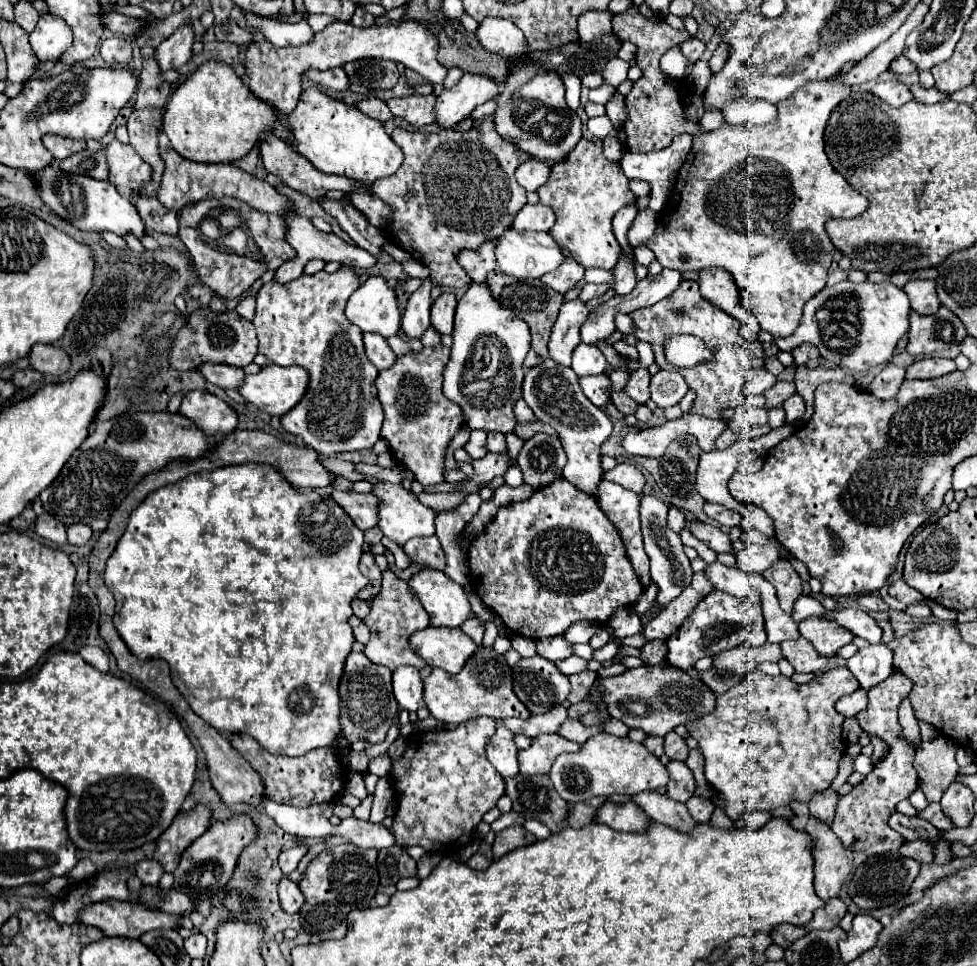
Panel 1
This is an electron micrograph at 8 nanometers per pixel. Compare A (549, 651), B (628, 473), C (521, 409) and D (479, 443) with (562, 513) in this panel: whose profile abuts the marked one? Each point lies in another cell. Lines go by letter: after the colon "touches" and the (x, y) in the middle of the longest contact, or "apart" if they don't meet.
A: touches (549, 637)
B: apart
C: apart
D: apart

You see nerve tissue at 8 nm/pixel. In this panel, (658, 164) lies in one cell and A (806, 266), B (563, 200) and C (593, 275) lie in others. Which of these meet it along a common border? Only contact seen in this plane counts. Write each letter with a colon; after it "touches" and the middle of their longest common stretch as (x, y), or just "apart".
A: touches (677, 176)
B: touches (622, 171)
C: apart

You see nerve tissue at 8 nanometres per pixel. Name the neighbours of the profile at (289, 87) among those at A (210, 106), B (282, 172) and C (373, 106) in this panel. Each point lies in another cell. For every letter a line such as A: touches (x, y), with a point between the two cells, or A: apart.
A: touches (261, 100)
B: touches (282, 140)
C: apart

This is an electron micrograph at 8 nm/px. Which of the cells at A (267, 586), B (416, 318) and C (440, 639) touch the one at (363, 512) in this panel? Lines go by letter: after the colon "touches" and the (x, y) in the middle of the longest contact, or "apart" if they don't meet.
A: touches (346, 513)
B: apart
C: apart

